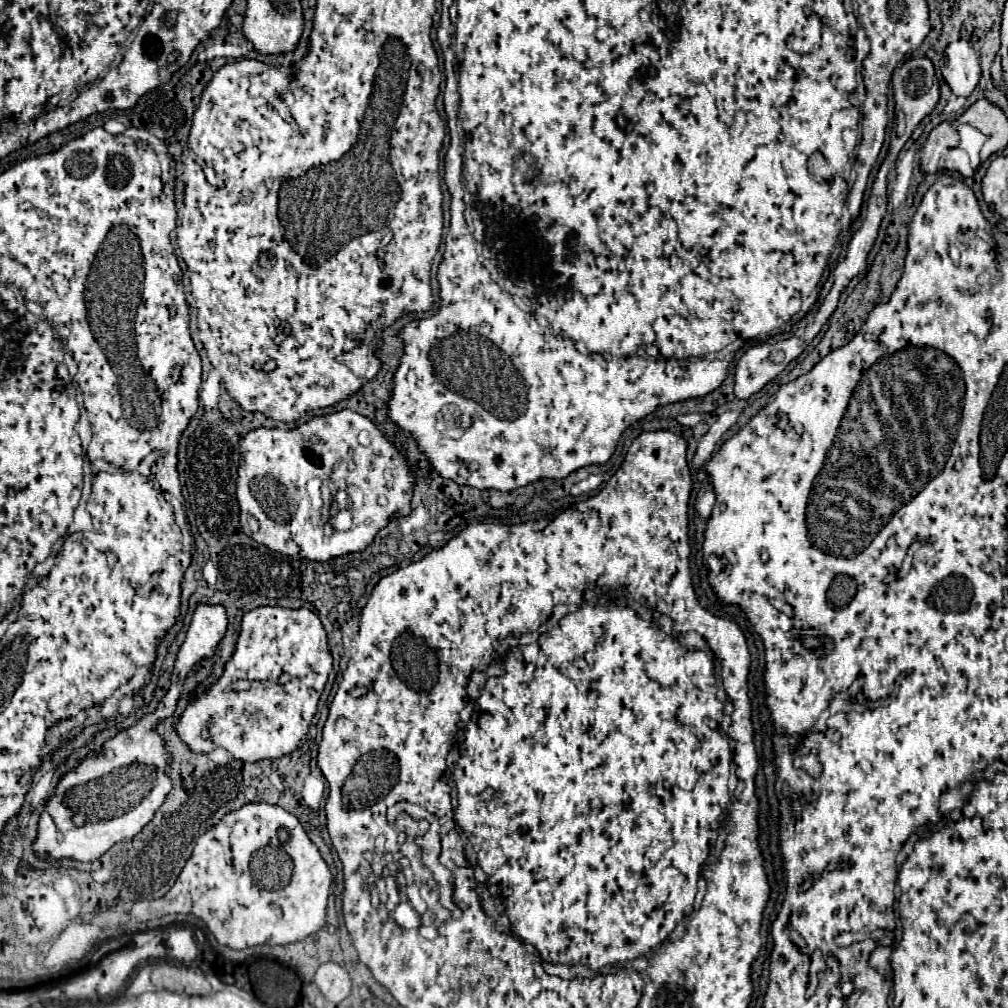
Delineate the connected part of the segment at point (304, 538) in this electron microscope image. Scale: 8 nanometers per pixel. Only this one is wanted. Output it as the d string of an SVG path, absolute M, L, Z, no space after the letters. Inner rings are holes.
M341 410L327 416L317 416L293 430L281 428L257 428L249 432L241 448L241 464L237 478L237 500L241 508L241 526L247 536L265 544L269 550L297 558L327 562L331 558L365 550L375 534L395 516L409 516L411 498L415 488L415 472L401 450L375 426L373 420L351 410ZM357 486L363 492L363 506L355 512L353 526L345 532L337 532L331 526L331 500L325 504L325 496L333 498L335 490L349 490Z

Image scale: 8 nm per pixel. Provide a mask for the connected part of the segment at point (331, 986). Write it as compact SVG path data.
M327 962L319 966L315 974L315 984L329 1002L341 1002L343 998L349 996L351 990L351 978L347 970L335 962Z

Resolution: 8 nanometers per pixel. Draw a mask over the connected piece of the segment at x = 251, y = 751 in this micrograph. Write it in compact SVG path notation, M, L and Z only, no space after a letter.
M255 608L243 616L237 646L223 676L201 698L193 698L175 728L195 752L225 748L243 762L281 758L293 752L309 732L331 670L327 634L315 612Z

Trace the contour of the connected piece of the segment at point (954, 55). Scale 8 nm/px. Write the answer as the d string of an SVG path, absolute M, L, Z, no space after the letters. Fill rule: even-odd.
M967 40L951 42L945 50L945 66L941 68L945 82L955 96L969 96L981 78L979 56Z

